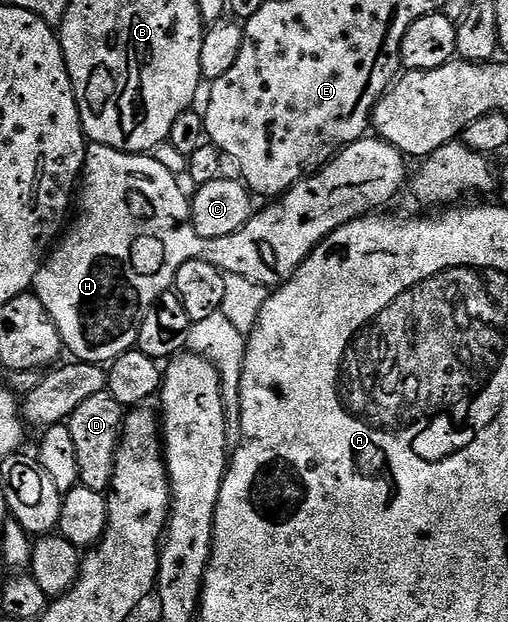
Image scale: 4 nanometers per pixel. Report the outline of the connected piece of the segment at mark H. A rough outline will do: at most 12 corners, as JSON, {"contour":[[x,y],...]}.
{"contour":[[85,149],[37,300],[108,365],[210,253],[152,154]]}

